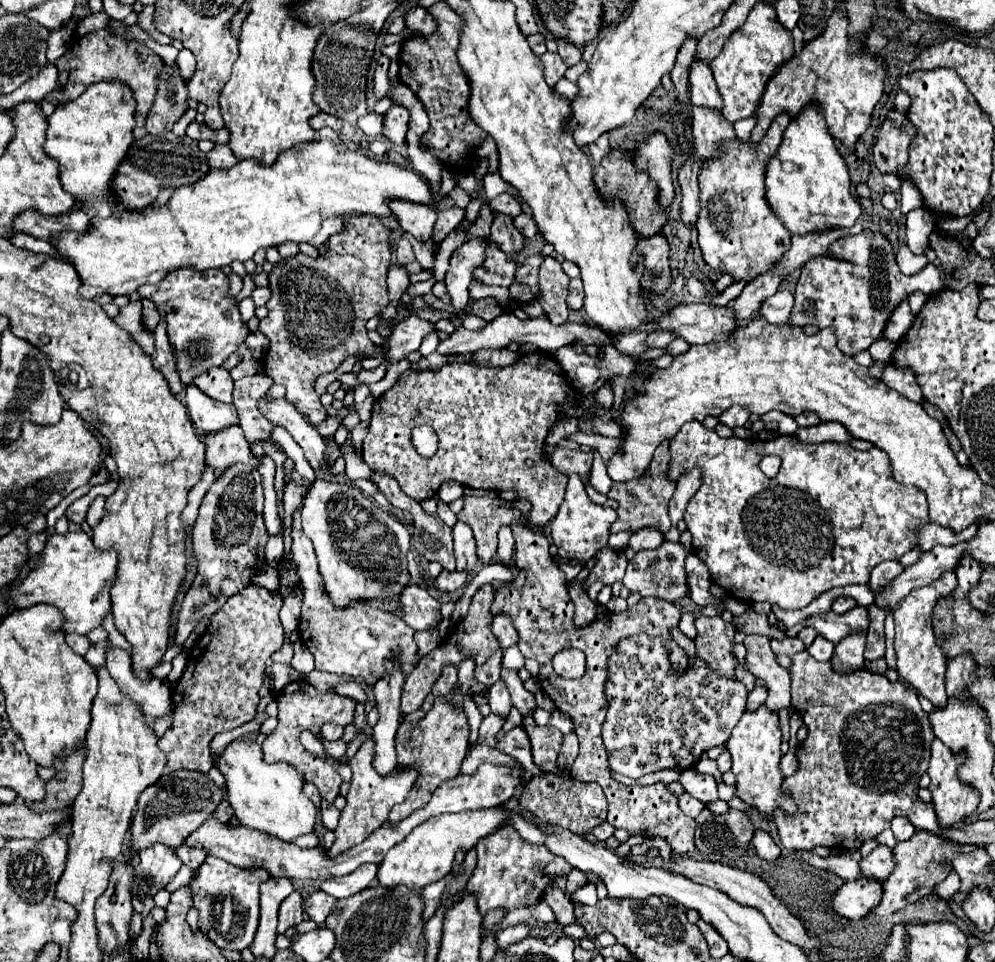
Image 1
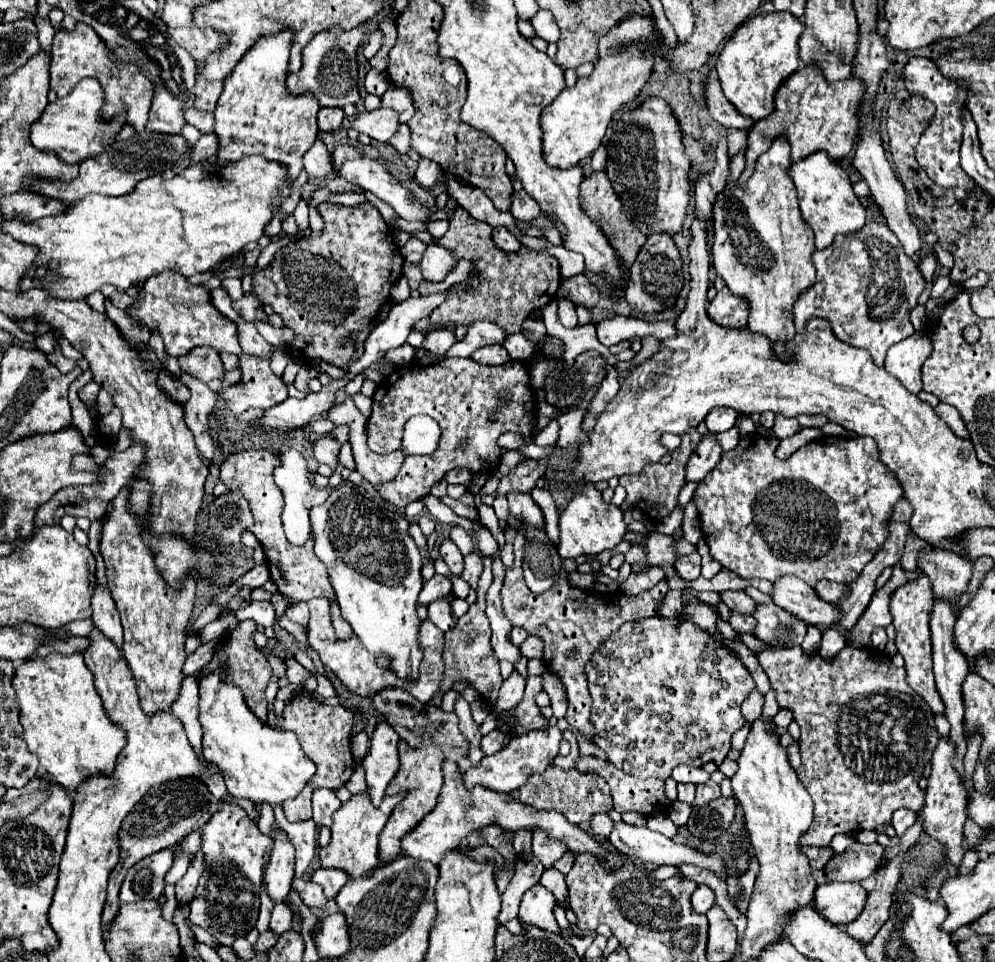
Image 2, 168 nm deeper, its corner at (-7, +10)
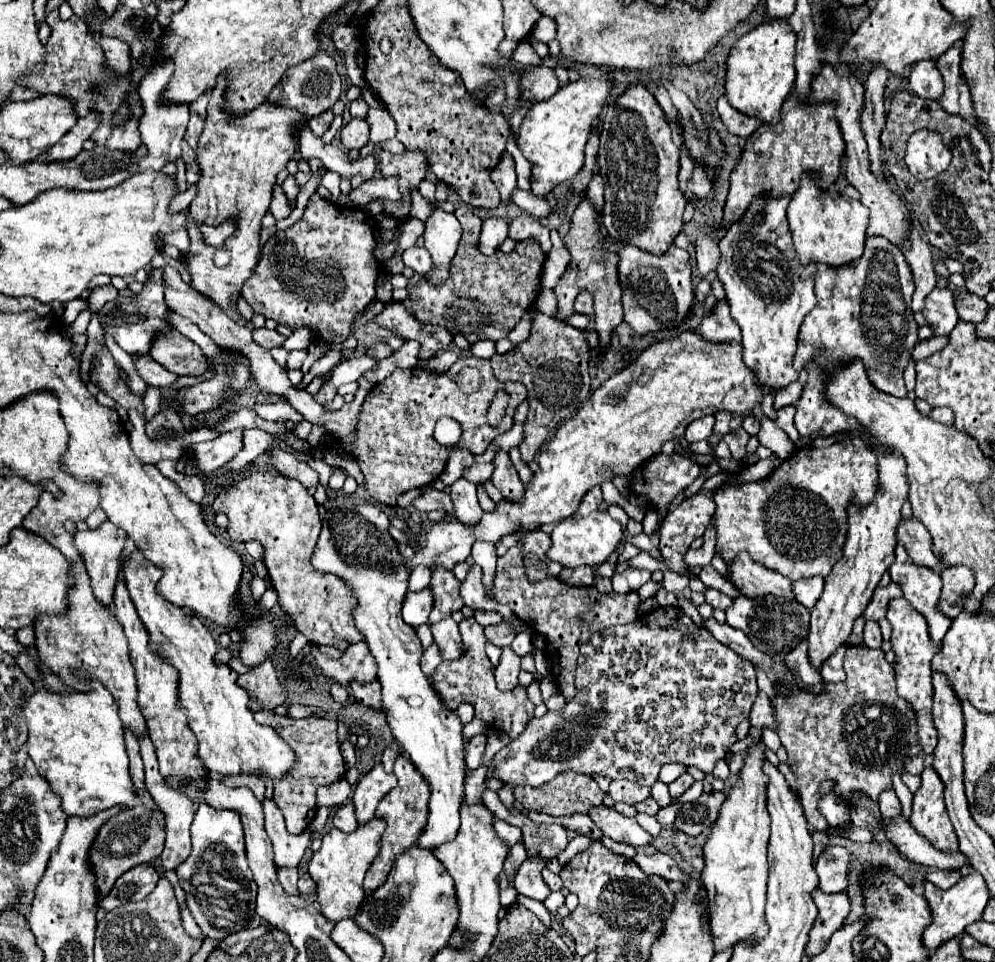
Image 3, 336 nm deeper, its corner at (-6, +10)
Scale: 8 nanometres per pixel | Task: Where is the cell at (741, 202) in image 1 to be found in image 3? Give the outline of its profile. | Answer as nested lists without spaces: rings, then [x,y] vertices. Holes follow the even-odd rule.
[[[790,197],[756,199],[748,211],[748,217],[760,213],[764,223],[740,221],[732,225],[720,241],[720,265],[718,279],[728,293],[728,305],[734,321],[742,331],[742,359],[756,375],[756,385],[762,389],[762,413],[768,419],[776,419],[772,407],[772,393],[798,381],[798,373],[792,367],[792,359],[798,343],[798,329],[804,317],[814,309],[814,271],[816,265],[802,267],[792,243],[792,231],[786,221],[786,207]]]

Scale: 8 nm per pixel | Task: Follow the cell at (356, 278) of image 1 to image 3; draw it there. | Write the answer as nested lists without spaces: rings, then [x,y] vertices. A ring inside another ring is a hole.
[[[318,193],[308,199],[304,215],[286,231],[276,231],[262,247],[254,277],[246,281],[242,297],[260,315],[298,329],[314,325],[320,339],[344,343],[350,323],[374,297],[380,263],[372,251],[376,221],[364,209],[340,207]]]

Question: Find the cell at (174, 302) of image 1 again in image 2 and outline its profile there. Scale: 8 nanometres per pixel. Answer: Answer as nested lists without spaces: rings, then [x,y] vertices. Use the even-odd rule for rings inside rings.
[[[167,269],[159,275],[151,275],[143,285],[143,301],[127,313],[139,319],[153,331],[159,331],[165,341],[165,349],[173,357],[181,357],[193,347],[213,347],[219,353],[241,355],[241,345],[237,337],[237,325],[217,311],[211,301],[211,291],[203,285],[193,285],[179,273],[179,269]]]

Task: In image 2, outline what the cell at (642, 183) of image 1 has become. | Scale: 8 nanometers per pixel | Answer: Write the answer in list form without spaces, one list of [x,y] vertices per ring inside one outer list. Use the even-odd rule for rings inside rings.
[[[593,171],[589,177],[585,177],[585,181],[581,183],[581,201],[583,201],[583,209],[593,217],[593,221],[599,223],[603,233],[607,233],[611,245],[615,245],[615,249],[619,249],[619,255],[625,259],[627,269],[629,269],[633,265],[639,249],[647,241],[647,235],[635,227],[635,221],[627,213],[623,213],[623,201],[619,197],[619,193],[613,189],[613,183],[607,177],[607,171]]]

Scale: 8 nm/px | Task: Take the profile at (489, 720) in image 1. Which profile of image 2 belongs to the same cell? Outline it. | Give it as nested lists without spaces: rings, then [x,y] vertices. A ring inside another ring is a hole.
[[[513,671],[511,677],[505,679],[499,689],[499,697],[493,705],[493,715],[499,717],[499,715],[515,709],[519,705],[519,701],[523,699],[523,691],[525,691],[525,679],[517,671]]]

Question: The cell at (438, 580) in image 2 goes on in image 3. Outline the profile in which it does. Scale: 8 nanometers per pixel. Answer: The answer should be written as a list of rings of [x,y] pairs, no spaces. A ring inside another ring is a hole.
[[[424,589],[420,593],[406,593],[404,603],[402,603],[402,619],[406,625],[410,627],[420,627],[422,623],[428,623],[428,615],[432,609],[432,601],[430,601],[432,593],[430,589]]]

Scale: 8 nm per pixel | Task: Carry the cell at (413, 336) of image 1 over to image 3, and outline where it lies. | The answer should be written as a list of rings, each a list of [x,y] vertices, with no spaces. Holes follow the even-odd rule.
[[[458,207],[454,211],[458,217],[464,235],[456,249],[454,261],[450,263],[450,277],[444,283],[432,285],[428,279],[420,279],[412,287],[412,311],[416,319],[424,323],[434,323],[446,327],[452,335],[462,335],[470,343],[490,339],[504,339],[512,327],[520,321],[536,291],[540,289],[540,273],[546,255],[542,253],[534,237],[518,241],[512,253],[494,253],[484,255],[478,251],[476,241],[482,229],[482,219],[476,217],[470,209]]]

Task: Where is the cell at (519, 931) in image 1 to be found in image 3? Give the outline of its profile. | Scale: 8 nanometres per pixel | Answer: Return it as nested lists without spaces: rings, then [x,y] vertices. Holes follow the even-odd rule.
[[[528,857],[516,873],[516,879],[514,879],[516,891],[520,895],[544,901],[550,895],[550,889],[542,881],[542,875],[540,875],[542,869],[544,869],[544,859],[542,857],[534,857],[534,859]]]

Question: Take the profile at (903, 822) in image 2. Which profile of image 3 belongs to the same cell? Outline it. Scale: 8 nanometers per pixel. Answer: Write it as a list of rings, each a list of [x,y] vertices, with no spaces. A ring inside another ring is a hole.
[[[886,789],[886,791],[880,793],[878,807],[880,807],[882,817],[896,817],[896,815],[902,813],[900,811],[900,801],[898,801],[898,797],[896,797],[896,793],[892,789]]]

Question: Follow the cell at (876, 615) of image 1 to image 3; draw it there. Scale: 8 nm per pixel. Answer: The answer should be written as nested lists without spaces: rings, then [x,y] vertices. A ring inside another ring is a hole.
[[[866,621],[864,625],[864,643],[870,647],[880,647],[882,645],[882,635],[880,635],[880,627],[876,621]]]

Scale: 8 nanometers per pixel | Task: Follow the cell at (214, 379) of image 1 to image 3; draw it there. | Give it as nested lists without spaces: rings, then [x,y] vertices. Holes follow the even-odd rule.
[[[176,329],[156,335],[150,347],[150,357],[176,375],[204,375],[208,371],[202,349]]]

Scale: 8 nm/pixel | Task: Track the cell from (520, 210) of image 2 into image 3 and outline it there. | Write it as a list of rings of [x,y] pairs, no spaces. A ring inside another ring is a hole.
[[[504,151],[500,155],[498,165],[492,169],[490,173],[492,183],[498,187],[500,195],[502,195],[502,203],[510,201],[510,193],[516,189],[516,173],[514,173],[514,159],[508,151]]]

